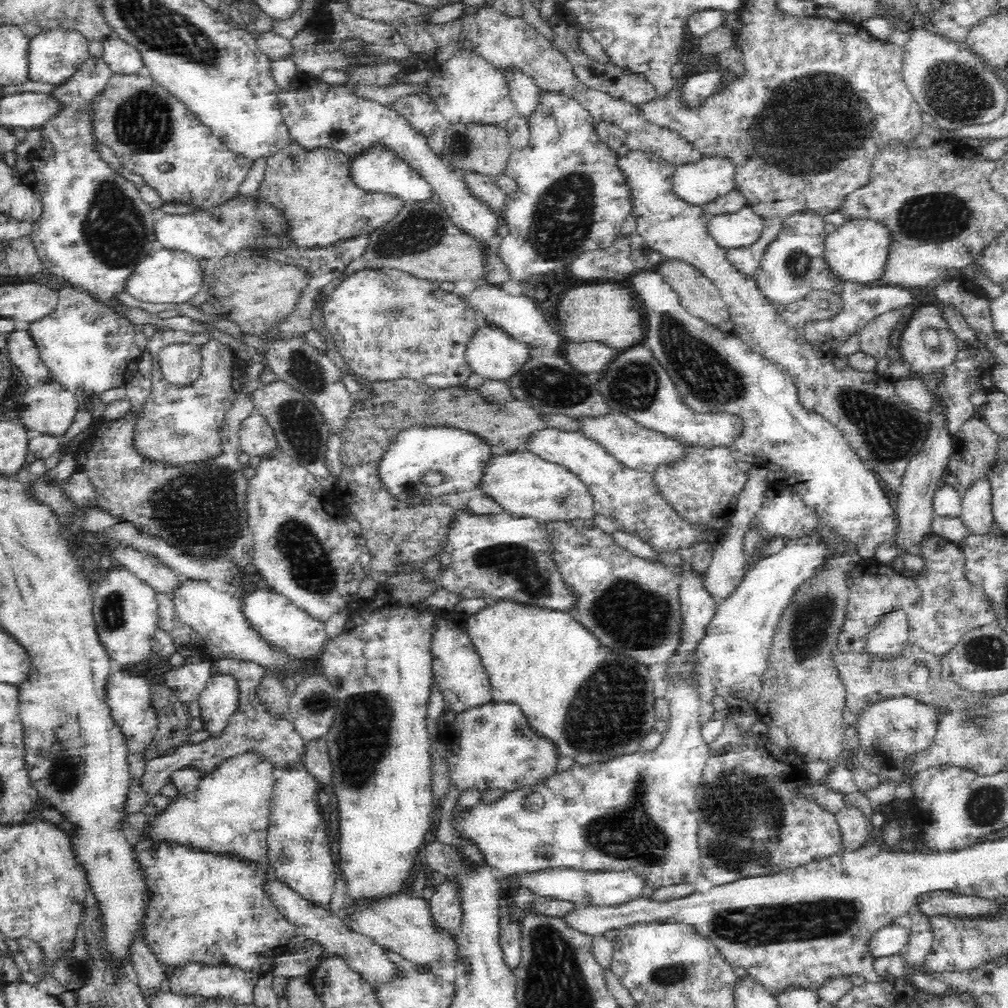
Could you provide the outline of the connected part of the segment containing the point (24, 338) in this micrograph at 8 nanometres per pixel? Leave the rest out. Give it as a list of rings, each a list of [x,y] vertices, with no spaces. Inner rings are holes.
[[[26,330],[9,335],[10,360],[20,370],[24,383],[50,383],[52,371],[42,362],[36,345]]]

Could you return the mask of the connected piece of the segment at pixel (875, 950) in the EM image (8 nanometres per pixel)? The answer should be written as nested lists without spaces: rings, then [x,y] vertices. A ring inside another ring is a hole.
[[[888,925],[876,929],[868,942],[868,953],[874,960],[883,956],[895,955],[907,943],[911,929],[899,925]]]

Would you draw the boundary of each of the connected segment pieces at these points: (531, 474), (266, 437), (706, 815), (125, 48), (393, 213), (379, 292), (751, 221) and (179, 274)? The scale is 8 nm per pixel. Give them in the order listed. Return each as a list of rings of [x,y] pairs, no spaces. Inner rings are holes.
[[[528,449],[494,456],[490,460],[490,466],[484,472],[482,480],[483,491],[494,497],[502,505],[502,508],[524,517],[538,519],[541,523],[549,520],[592,519],[595,516],[594,493],[592,493],[587,482],[578,477],[566,465],[546,460],[544,457],[540,457],[534,451]]]
[[[258,413],[244,420],[239,435],[240,451],[246,452],[250,457],[269,453],[278,446],[274,429]]]
[[[750,728],[749,732],[745,732],[739,741],[730,744],[726,749],[727,751],[724,754],[720,754],[720,756],[709,756],[707,759],[702,774],[702,782],[700,782],[700,786],[696,790],[695,798],[695,815],[698,818],[699,825],[698,843],[700,843],[701,852],[701,874],[710,880],[710,882],[714,885],[721,885],[738,880],[740,877],[768,875],[773,872],[780,872],[780,869],[804,864],[806,861],[812,859],[831,856],[832,853],[843,849],[844,835],[842,835],[842,830],[836,816],[826,810],[822,804],[818,804],[818,800],[814,796],[808,796],[806,792],[802,792],[802,785],[808,784],[811,781],[807,778],[805,768],[807,766],[807,760],[803,758],[803,754],[795,746],[784,748],[776,740],[772,740],[769,735],[762,734],[762,732],[754,732]]]
[[[104,38],[103,57],[113,74],[140,74],[147,67],[142,51],[124,39]]]
[[[292,142],[267,160],[264,179],[256,195],[287,210],[297,247],[316,248],[369,236],[395,220],[409,205],[396,195],[360,187],[354,181],[352,164],[354,158],[342,151],[329,148],[308,151]]]
[[[362,268],[352,272],[322,305],[325,326],[333,335],[340,358],[368,383],[406,377],[438,388],[464,386],[473,373],[466,360],[469,345],[474,334],[487,324],[456,295],[440,288],[438,281],[412,276],[400,268]]]
[[[749,207],[714,215],[708,223],[712,239],[726,249],[750,246],[760,239],[763,229],[764,220]]]
[[[158,246],[158,248],[144,256],[138,264],[136,271],[126,284],[126,290],[140,300],[153,303],[190,302],[194,295],[202,290],[204,274],[197,258],[187,252],[174,251]]]

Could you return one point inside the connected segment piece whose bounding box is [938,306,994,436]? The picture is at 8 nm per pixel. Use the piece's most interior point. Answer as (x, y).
(972, 371)

